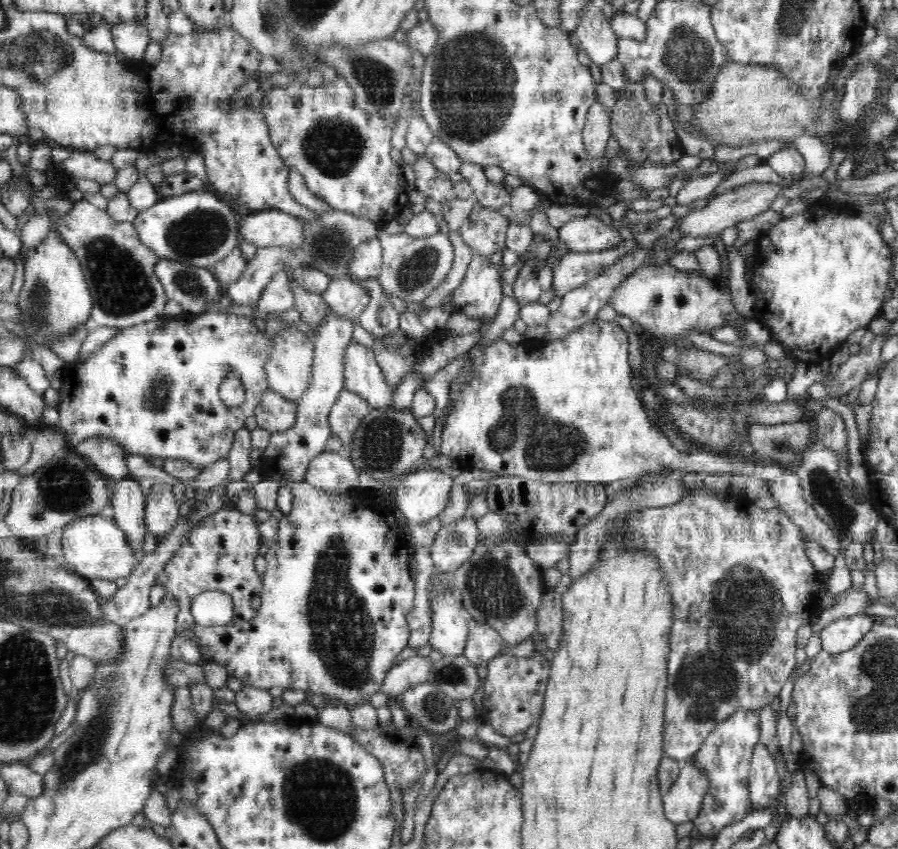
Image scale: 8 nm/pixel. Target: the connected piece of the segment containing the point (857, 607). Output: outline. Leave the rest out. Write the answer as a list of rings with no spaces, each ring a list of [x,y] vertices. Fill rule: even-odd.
[[[850,588],[848,592],[836,595],[836,604],[834,606],[818,613],[817,623],[812,626],[812,630],[819,634],[826,625],[838,619],[856,616],[860,613],[864,615],[864,610],[870,604],[871,599],[863,589],[854,590],[854,588]]]

